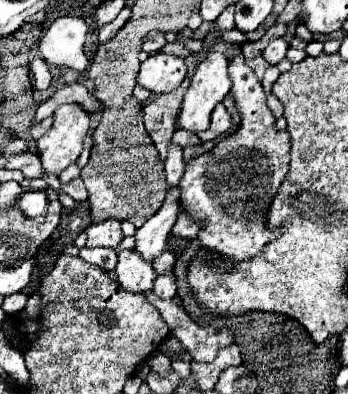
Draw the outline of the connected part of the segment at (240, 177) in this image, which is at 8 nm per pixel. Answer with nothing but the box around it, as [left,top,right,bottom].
[175,44,289,260]

